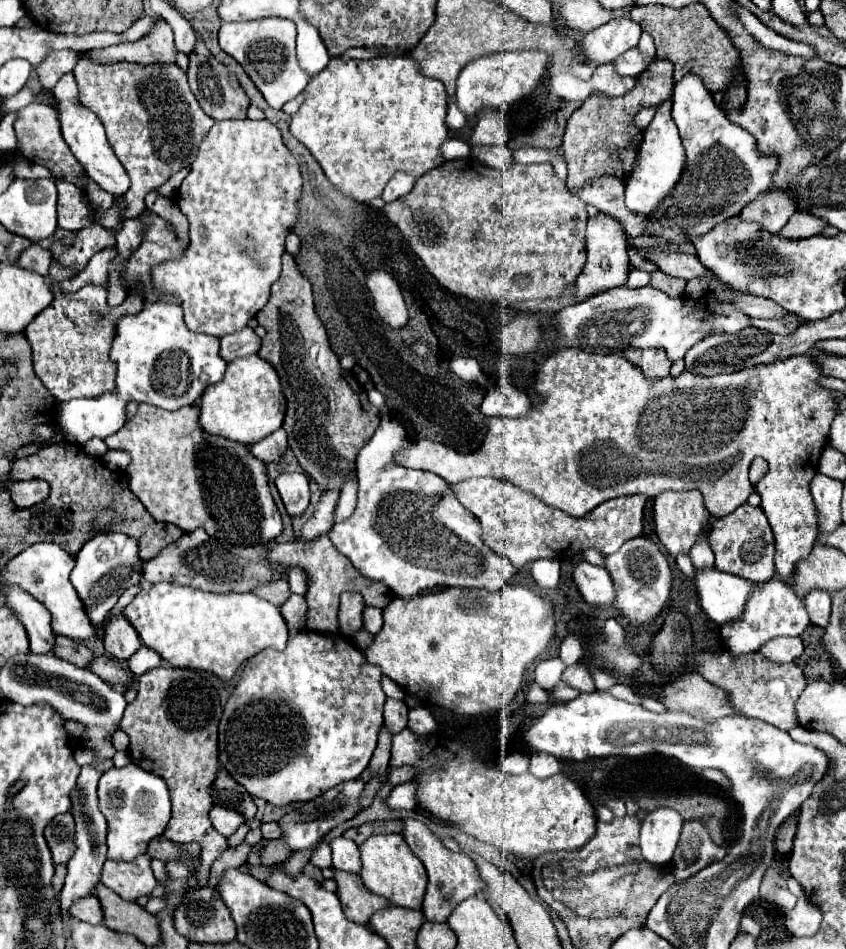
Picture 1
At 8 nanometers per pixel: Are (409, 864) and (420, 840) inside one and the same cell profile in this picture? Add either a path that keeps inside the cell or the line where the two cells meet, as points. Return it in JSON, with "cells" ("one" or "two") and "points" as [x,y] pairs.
{"cells":"two","points":[[401,834],[409,844],[410,850],[414,852],[426,867],[428,885],[421,910]]}

